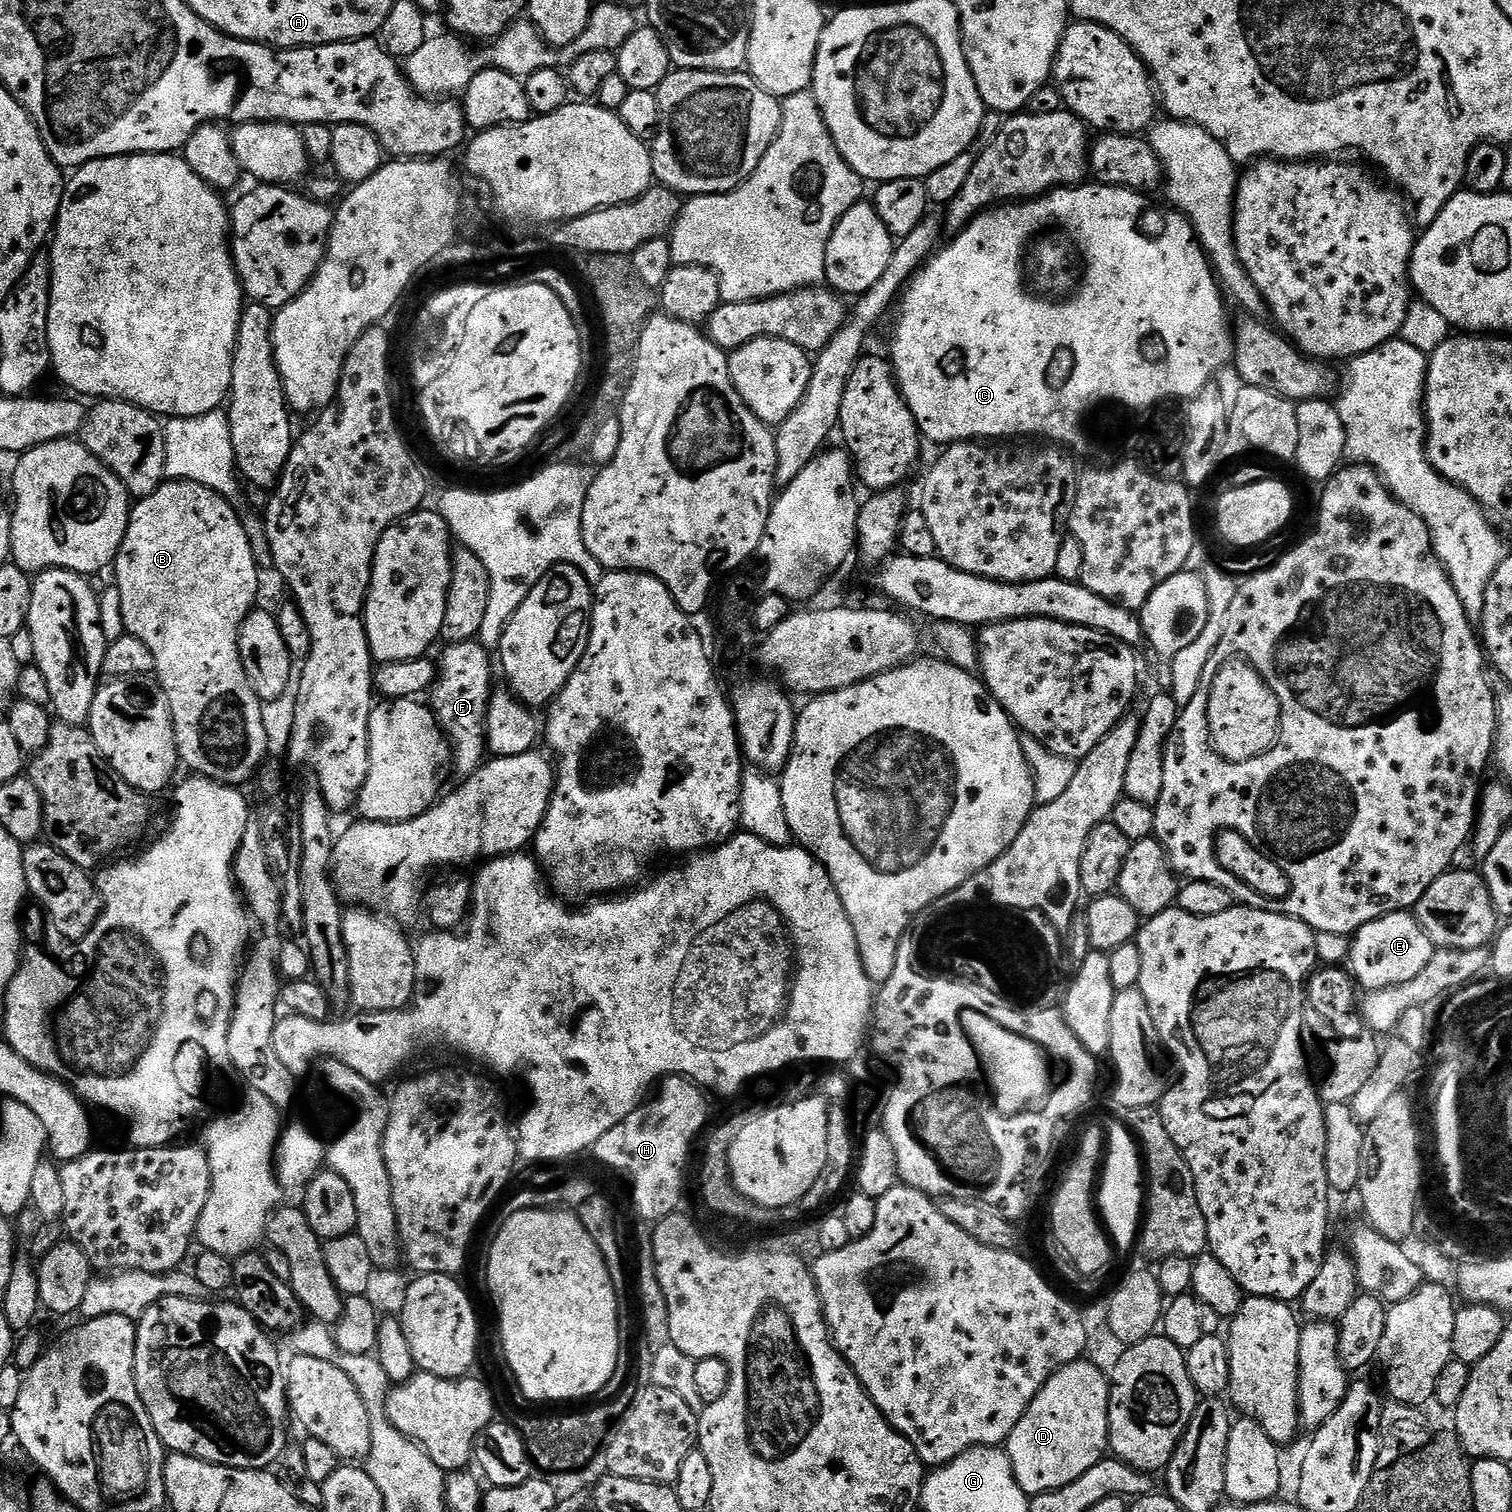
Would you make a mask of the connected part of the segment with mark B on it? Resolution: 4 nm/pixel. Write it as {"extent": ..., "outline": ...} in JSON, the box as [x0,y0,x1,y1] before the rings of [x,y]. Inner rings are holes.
{"extent":[114,479,268,786],"outline":[[[169,479],[167,482],[161,484],[158,490],[154,490],[154,494],[137,499],[134,507],[131,509],[128,517],[128,529],[124,535],[124,541],[120,547],[120,553],[116,556],[114,561],[114,569],[116,568],[116,580],[114,580],[114,587],[119,590],[120,597],[122,598],[122,622],[124,623],[124,630],[127,635],[133,636],[140,642],[144,642],[149,647],[150,653],[154,656],[154,676],[158,681],[160,688],[166,694],[168,705],[170,706],[170,714],[172,715],[172,725],[174,726],[174,734],[176,735],[176,749],[180,755],[180,763],[186,769],[189,768],[189,773],[197,776],[205,776],[208,780],[213,780],[219,784],[230,784],[233,786],[244,786],[248,779],[255,777],[259,773],[262,765],[265,763],[264,755],[268,752],[268,728],[264,725],[264,708],[265,705],[256,697],[254,690],[250,686],[250,678],[246,678],[246,670],[242,666],[242,658],[240,657],[240,627],[242,622],[253,612],[257,607],[256,595],[260,592],[260,576],[262,576],[261,569],[256,566],[256,559],[252,553],[250,546],[250,538],[244,529],[244,520],[235,512],[233,501],[228,500],[224,496],[219,496],[214,490],[210,490],[206,486],[198,486],[198,482],[190,482],[189,480],[173,480]]]}

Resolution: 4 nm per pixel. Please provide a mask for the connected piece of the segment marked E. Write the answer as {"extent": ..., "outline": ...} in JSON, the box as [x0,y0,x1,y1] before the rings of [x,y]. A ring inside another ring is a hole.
{"extent":[1346,911,1432,993],"outline":[[[1411,911],[1391,912],[1374,922],[1366,922],[1351,937],[1352,949],[1346,961],[1351,977],[1365,993],[1386,990],[1410,982],[1426,970],[1432,960],[1432,939],[1422,930]]]}

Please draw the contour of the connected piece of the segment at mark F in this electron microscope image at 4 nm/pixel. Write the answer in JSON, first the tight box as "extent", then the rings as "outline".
{"extent":[430,639,494,778],"outline":[[[475,639],[462,641],[461,644],[448,644],[444,649],[445,652],[441,654],[440,660],[438,659],[438,671],[436,673],[436,683],[432,685],[430,689],[430,707],[432,712],[436,715],[436,721],[440,723],[440,729],[443,730],[445,736],[448,737],[448,743],[452,745],[452,759],[454,761],[454,768],[461,772],[461,777],[467,778],[480,769],[480,765],[485,763],[486,760],[486,725],[488,722],[488,703],[492,701],[492,693],[494,691],[494,685],[492,685],[492,664],[494,668],[494,660],[490,657],[489,649],[483,648]]]}

